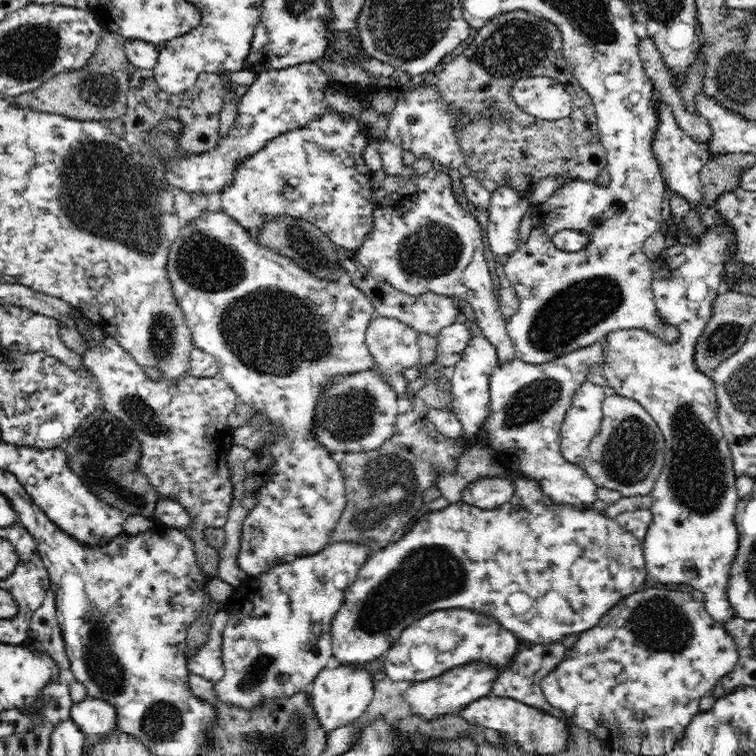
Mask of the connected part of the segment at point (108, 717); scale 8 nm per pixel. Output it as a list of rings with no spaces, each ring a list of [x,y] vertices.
[[[96,697],[75,703],[71,708],[70,718],[84,734],[106,735],[118,724],[115,705]]]

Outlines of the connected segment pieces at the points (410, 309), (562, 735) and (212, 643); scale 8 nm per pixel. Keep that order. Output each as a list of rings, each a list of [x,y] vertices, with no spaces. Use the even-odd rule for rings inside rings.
[[[337,247],[335,251],[337,252],[339,264],[346,268],[348,276],[351,277],[351,283],[372,301],[380,317],[400,320],[400,322],[404,322],[404,324],[412,327],[419,333],[429,334],[434,338],[439,335],[443,328],[454,324],[454,318],[456,318],[458,310],[456,310],[454,302],[452,302],[453,297],[437,295],[432,292],[427,292],[426,295],[406,294],[406,292],[402,292],[388,283],[380,282],[370,275],[368,270],[365,270],[362,263],[356,258],[356,251],[346,251],[342,247]]]
[[[493,694],[480,697],[459,710],[458,715],[477,727],[500,731],[502,736],[514,740],[520,744],[520,748],[524,752],[530,752],[530,754],[552,755],[554,752],[560,754],[566,748],[569,739],[570,724],[566,723],[564,718],[561,719],[556,715],[548,714],[544,710],[528,706],[512,698],[497,697]]]
[[[220,609],[213,617],[208,640],[195,656],[188,659],[190,673],[202,676],[206,680],[218,682],[225,673],[223,667],[223,630],[228,620],[228,611]]]

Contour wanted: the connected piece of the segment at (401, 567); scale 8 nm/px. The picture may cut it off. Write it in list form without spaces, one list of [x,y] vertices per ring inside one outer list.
[[[516,472],[510,473],[515,485],[515,493],[502,506],[492,510],[482,510],[460,501],[459,503],[449,503],[442,510],[428,511],[428,516],[422,516],[420,520],[416,521],[416,524],[404,534],[404,538],[398,540],[396,544],[392,544],[392,547],[374,552],[369,560],[361,565],[357,572],[356,582],[347,588],[344,602],[330,624],[333,657],[338,659],[340,664],[353,666],[354,663],[364,664],[376,660],[388,651],[391,643],[398,640],[406,626],[431,612],[453,608],[464,608],[492,617],[506,630],[513,632],[518,640],[530,642],[530,646],[560,642],[568,634],[580,634],[594,628],[616,603],[619,603],[625,596],[642,590],[647,570],[643,544],[639,539],[621,528],[615,518],[603,516],[602,511],[582,509],[582,506],[574,504],[558,505],[544,494],[544,491],[540,490],[540,485],[536,483],[536,480]]]

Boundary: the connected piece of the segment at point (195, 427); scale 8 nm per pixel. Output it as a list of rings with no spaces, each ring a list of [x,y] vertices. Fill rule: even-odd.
[[[106,336],[101,346],[91,347],[84,354],[82,354],[83,363],[86,368],[96,377],[96,382],[100,387],[101,402],[104,409],[111,412],[116,418],[119,418],[126,424],[134,437],[138,438],[140,446],[140,468],[144,470],[144,476],[148,477],[148,482],[152,483],[153,490],[156,491],[160,499],[168,498],[172,499],[180,506],[184,507],[184,510],[193,519],[197,527],[205,528],[223,528],[227,524],[228,516],[227,512],[230,508],[230,501],[232,500],[232,483],[230,482],[230,471],[227,465],[227,454],[233,445],[233,429],[228,426],[230,424],[229,415],[231,414],[237,403],[240,402],[236,391],[224,380],[216,377],[195,377],[194,375],[186,374],[180,376],[178,380],[165,380],[160,381],[152,380],[133,358],[128,354],[128,351],[124,350],[114,337]]]

